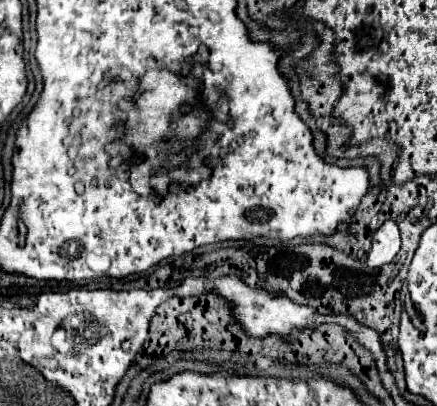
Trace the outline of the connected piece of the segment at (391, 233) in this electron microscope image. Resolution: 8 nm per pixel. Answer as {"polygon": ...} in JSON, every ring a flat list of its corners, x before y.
{"polygon":[[386,220,374,234,372,250,368,252,366,264,370,268,380,268,384,264,390,264,394,256,400,250,400,232,394,220]]}

